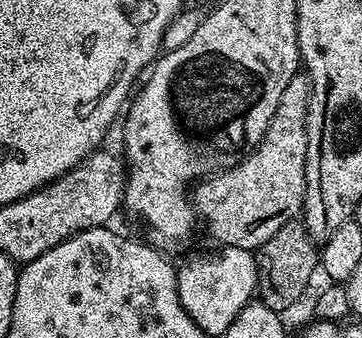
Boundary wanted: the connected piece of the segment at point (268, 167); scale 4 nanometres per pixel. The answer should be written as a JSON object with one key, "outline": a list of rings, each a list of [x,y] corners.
{"outline":[[[299,75],[284,87],[284,95],[280,95],[280,107],[276,107],[276,115],[272,115],[272,123],[268,123],[268,131],[262,142],[250,150],[250,154],[231,169],[215,173],[209,180],[202,179],[193,186],[192,204],[195,214],[206,220],[206,229],[215,237],[219,246],[244,248],[256,251],[284,227],[284,223],[295,220],[302,213],[302,205],[306,202],[308,188],[308,162],[310,160],[310,79]]]}

